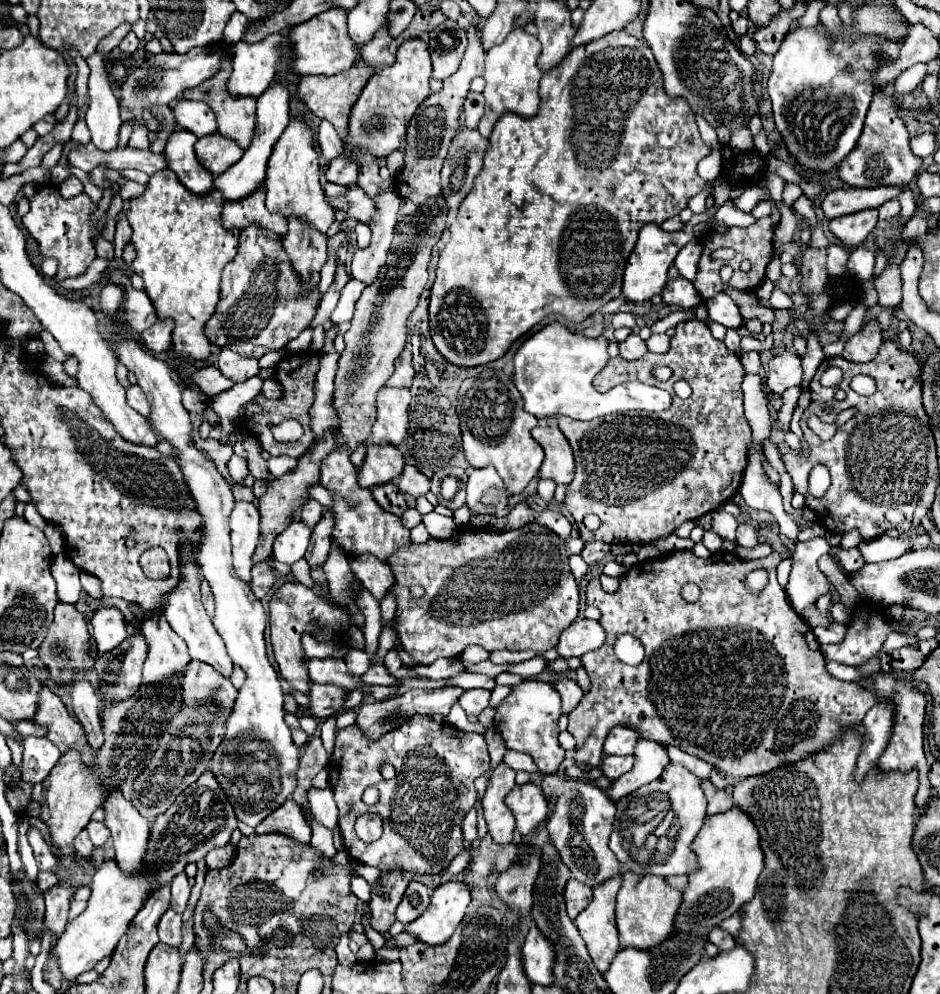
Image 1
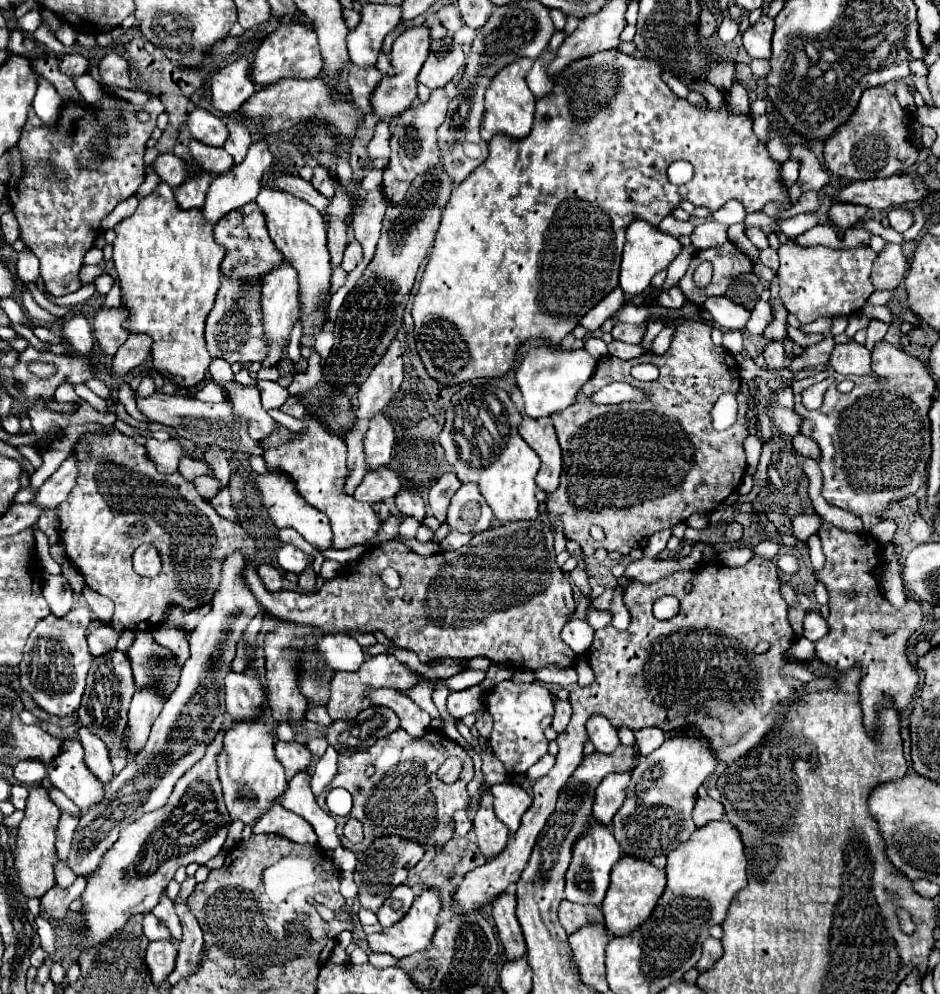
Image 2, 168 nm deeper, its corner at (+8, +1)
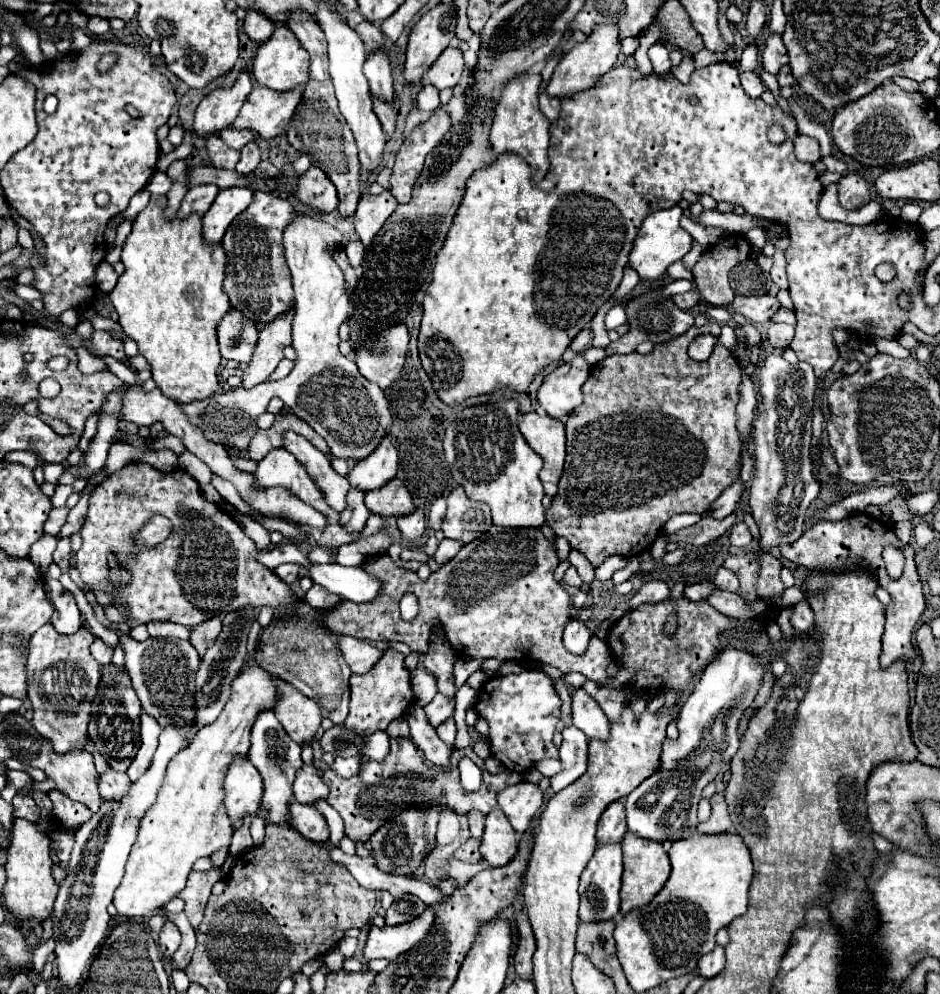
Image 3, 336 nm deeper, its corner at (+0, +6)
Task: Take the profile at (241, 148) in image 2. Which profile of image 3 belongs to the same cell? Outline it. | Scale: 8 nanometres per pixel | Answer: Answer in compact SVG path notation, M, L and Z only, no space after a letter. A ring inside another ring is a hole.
M251 141L241 149L241 159L239 159L235 171L237 173L253 173L257 169L259 161L261 161L261 151L259 151L257 143Z

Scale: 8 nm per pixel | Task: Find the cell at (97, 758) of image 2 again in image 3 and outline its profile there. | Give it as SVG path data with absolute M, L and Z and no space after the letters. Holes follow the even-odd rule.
M113 767L103 773L97 773L97 785L103 799L121 799L127 793L129 783L131 779L123 771L117 771Z

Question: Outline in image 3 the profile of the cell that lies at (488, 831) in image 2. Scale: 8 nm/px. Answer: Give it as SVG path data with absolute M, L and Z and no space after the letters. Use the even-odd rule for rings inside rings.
M495 807L489 815L485 815L481 855L491 863L491 867L501 867L515 857L517 845L517 833L511 829L505 813L501 813L501 807Z

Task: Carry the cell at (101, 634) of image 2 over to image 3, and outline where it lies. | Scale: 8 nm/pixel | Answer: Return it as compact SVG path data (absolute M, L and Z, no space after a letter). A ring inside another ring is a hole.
M95 637L93 645L91 645L91 653L93 653L93 657L95 657L95 659L97 659L101 665L107 665L107 663L111 663L113 649L111 649L107 643L103 643L99 637Z

